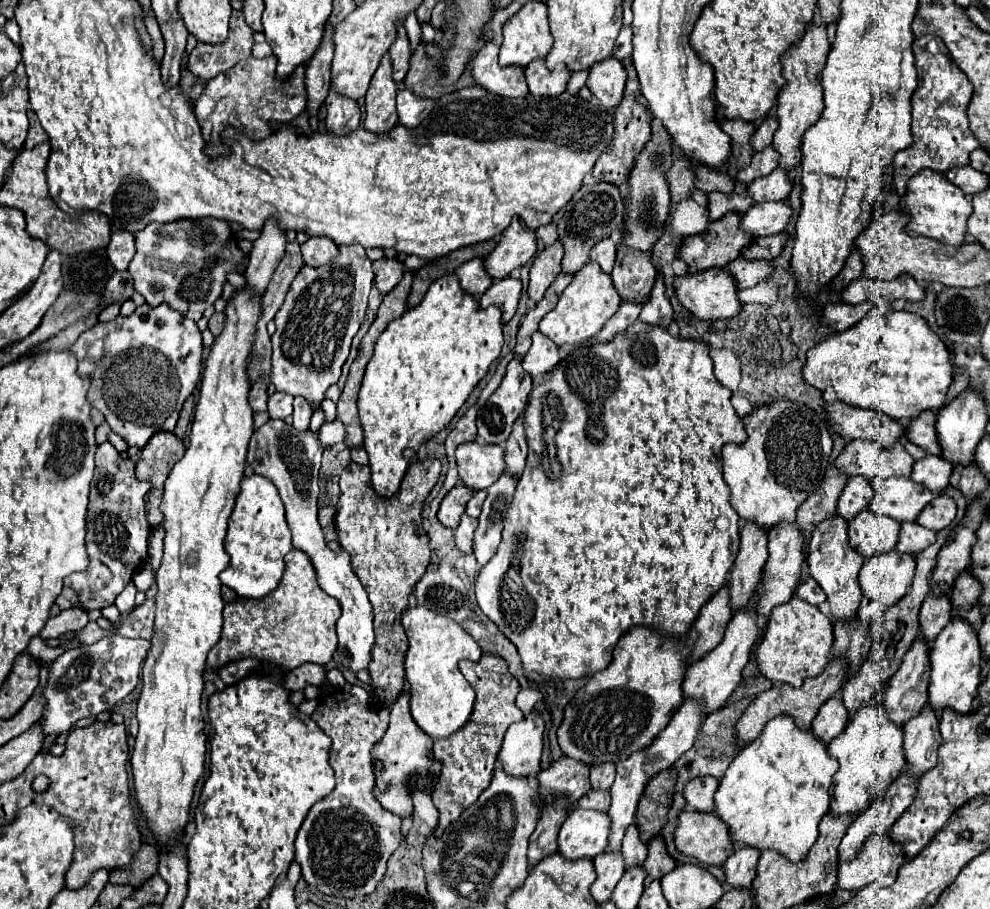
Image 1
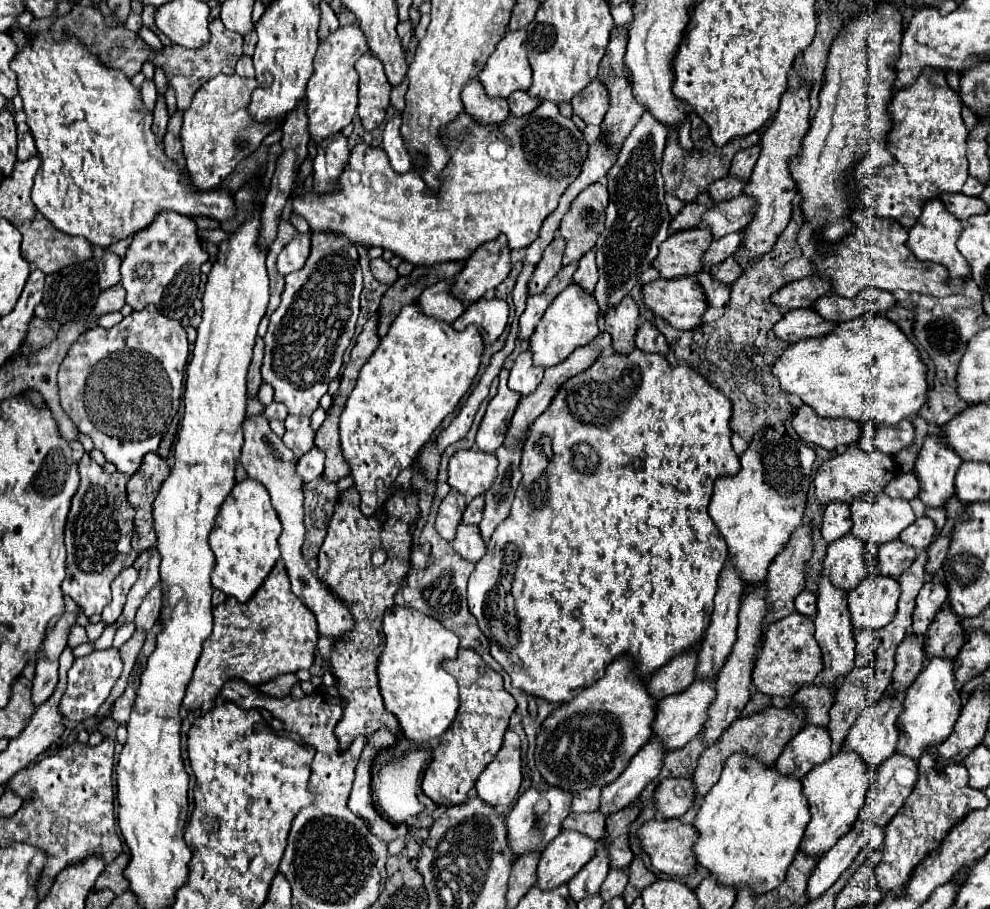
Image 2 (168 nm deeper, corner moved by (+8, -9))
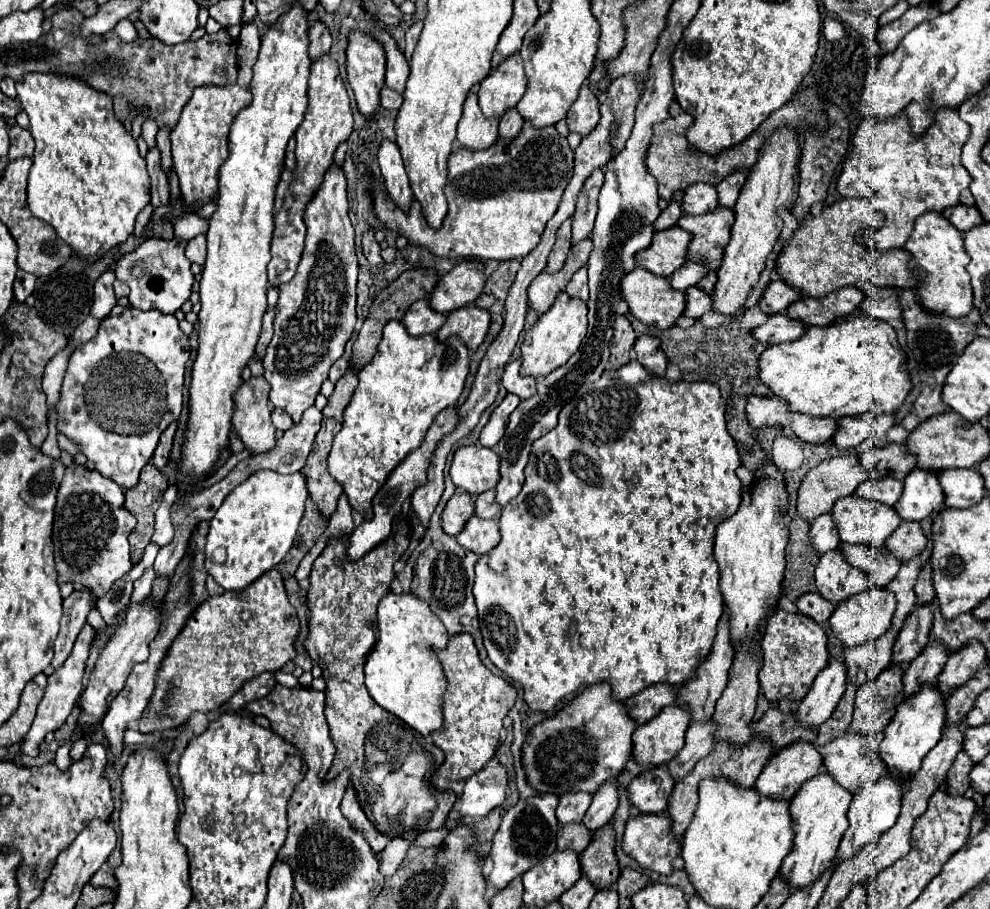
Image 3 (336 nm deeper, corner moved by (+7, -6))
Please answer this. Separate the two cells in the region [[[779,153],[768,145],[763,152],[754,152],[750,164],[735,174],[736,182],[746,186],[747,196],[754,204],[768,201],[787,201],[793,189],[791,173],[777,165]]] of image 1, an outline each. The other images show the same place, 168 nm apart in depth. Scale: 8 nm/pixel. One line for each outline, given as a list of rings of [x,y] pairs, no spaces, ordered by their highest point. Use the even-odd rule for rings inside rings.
[[[768,145],[766,149],[763,149],[763,152],[754,152],[750,164],[744,169],[739,169],[735,174],[736,182],[747,186],[758,177],[766,177],[778,167],[778,156],[779,153],[772,145]]]
[[[778,167],[766,177],[758,177],[746,186],[747,196],[754,204],[763,204],[768,201],[787,201],[793,189],[791,173]]]

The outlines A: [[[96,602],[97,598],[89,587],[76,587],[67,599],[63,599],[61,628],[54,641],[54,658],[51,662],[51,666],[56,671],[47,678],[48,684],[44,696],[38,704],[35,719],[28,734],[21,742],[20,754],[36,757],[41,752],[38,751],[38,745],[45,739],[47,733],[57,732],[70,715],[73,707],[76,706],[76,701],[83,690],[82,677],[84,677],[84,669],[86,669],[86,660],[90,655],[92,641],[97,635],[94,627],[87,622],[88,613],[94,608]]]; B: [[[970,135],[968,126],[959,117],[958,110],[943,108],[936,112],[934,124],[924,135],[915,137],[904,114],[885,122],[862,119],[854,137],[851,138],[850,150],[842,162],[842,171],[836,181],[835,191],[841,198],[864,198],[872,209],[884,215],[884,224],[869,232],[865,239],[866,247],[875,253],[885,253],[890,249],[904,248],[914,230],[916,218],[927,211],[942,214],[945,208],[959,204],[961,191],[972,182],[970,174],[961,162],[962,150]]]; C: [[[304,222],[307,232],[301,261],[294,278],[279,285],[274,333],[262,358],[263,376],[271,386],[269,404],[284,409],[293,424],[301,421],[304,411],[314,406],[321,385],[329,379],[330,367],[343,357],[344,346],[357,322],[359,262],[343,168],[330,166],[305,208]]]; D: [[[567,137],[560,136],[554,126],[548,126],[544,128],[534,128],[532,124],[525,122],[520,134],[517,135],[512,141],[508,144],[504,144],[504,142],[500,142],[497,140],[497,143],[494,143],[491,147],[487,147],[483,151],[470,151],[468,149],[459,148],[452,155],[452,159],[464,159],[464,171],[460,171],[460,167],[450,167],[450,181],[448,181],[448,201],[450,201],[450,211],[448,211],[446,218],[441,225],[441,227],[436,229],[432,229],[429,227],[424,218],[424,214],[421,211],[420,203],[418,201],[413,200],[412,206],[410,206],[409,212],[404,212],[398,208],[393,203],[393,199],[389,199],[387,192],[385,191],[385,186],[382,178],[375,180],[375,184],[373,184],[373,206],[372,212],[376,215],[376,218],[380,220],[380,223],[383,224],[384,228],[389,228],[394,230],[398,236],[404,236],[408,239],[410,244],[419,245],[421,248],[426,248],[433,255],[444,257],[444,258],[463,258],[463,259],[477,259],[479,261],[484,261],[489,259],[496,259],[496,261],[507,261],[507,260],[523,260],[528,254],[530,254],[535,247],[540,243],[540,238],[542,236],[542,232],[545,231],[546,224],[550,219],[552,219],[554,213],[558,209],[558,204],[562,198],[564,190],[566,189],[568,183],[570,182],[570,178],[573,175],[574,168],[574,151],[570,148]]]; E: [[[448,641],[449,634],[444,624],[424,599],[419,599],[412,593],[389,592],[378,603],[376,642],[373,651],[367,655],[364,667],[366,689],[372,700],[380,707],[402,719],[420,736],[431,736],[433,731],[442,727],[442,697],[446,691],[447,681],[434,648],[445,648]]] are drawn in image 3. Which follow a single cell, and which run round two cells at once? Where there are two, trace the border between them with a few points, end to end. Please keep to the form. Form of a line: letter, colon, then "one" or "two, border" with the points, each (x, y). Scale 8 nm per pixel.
A: two, border (87, 622), (79, 630), (67, 657), (55, 669)
B: one
C: one
D: one
E: one

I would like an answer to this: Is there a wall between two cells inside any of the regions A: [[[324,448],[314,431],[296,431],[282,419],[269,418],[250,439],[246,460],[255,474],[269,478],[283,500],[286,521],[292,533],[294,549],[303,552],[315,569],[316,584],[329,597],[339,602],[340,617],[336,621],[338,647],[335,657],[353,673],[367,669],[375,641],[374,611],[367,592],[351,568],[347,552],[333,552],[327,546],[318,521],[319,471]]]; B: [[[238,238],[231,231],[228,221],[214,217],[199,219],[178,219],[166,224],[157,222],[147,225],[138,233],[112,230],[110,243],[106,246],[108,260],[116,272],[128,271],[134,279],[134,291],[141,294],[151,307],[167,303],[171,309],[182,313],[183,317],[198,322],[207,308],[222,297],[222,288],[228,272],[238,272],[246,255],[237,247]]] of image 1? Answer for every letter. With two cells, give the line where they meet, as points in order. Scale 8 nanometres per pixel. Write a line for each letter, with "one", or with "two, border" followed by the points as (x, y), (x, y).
A: one
B: two, border (134, 234), (135, 252), (127, 267), (128, 270)

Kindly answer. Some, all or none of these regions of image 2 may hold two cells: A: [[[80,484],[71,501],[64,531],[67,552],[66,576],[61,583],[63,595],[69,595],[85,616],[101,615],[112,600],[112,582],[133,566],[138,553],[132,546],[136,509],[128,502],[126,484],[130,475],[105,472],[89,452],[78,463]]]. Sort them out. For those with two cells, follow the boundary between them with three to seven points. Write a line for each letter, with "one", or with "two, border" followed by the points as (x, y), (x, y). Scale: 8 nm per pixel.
A: one

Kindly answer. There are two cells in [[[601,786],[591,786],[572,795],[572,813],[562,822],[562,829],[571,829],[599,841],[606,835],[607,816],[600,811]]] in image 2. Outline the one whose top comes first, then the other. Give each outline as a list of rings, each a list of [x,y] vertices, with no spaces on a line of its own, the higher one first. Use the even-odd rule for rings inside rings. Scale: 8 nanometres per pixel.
[[[591,786],[572,795],[572,813],[587,813],[600,810],[601,786]]]
[[[600,810],[587,813],[570,813],[562,822],[562,829],[571,829],[582,834],[586,834],[588,838],[599,841],[606,835],[606,819],[607,816]]]

